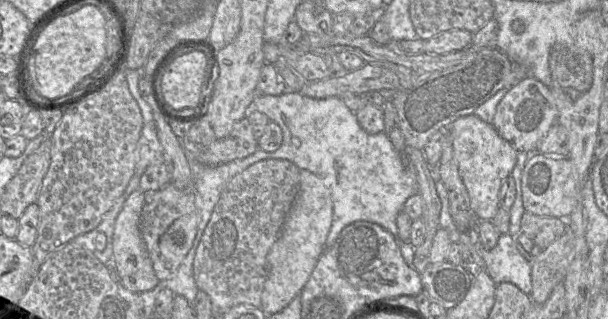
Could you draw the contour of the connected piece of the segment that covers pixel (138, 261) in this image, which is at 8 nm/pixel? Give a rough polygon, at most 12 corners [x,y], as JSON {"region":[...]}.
{"region":[[145,192],[130,194],[116,219],[113,259],[133,293],[158,283],[139,229]]}

